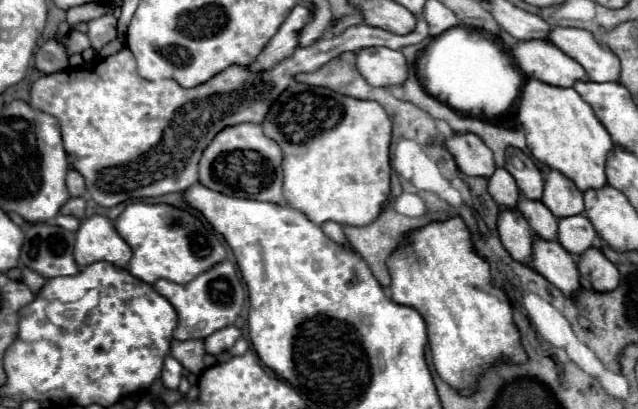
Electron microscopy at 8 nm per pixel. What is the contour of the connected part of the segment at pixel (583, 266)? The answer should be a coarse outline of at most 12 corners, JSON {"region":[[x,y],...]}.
{"region":[[596,247],[578,255],[578,271],[596,291],[612,291],[620,273]]}

